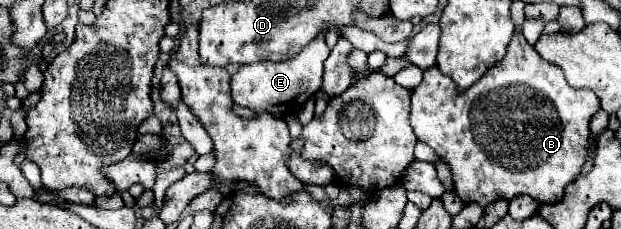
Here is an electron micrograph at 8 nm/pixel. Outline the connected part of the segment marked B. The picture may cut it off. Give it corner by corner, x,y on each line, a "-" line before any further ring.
515,32
513,38
511,38
511,42
509,42
507,56
505,56
503,60
499,60
497,64
493,64
493,66
483,74
483,78
481,78
479,82
475,82
475,84
473,84
469,90
465,90
463,94
457,94
453,80
451,80
449,76
441,74
437,66
427,68
427,70
423,72
421,84
419,84
419,86
413,90
413,94
411,94
411,128
413,128
415,136
417,136
421,142
425,142
427,146
431,146
431,148
451,166
453,182
455,182
455,194
457,194
465,204
477,202
481,208
485,208
485,206
489,206
491,202
497,202
497,200
513,200
513,198
519,196
519,194
527,194
527,196
531,196
533,200
543,202
543,204
555,204
555,202
561,200
565,186
571,184
571,182
579,176
579,172
581,172
581,168
583,168
583,164
585,164
585,154
587,154
587,144
589,144
589,120
593,118
593,114
595,114
599,108
601,108
601,106
599,106
599,98
595,96
595,92
591,92
591,90
577,90
577,88
569,86
567,80
565,80
565,76
563,76
563,72
561,72
561,68
555,66
555,64
551,64
551,62
547,62
547,60
543,60
543,58
535,52
535,48
533,48
531,44
527,44
527,40
523,38
523,34
521,34
521,32

